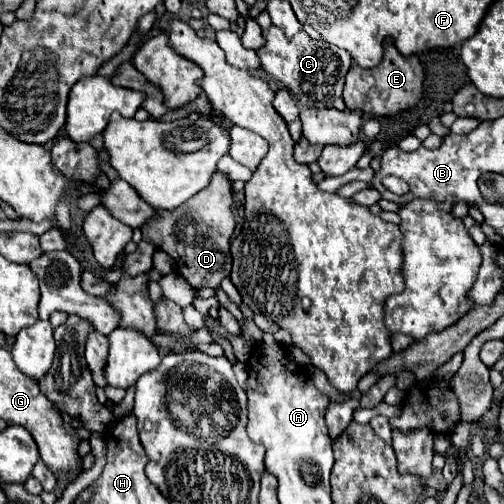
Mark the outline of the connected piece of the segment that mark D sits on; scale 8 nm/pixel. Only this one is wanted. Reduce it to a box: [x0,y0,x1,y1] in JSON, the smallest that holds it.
[142,171,234,287]

